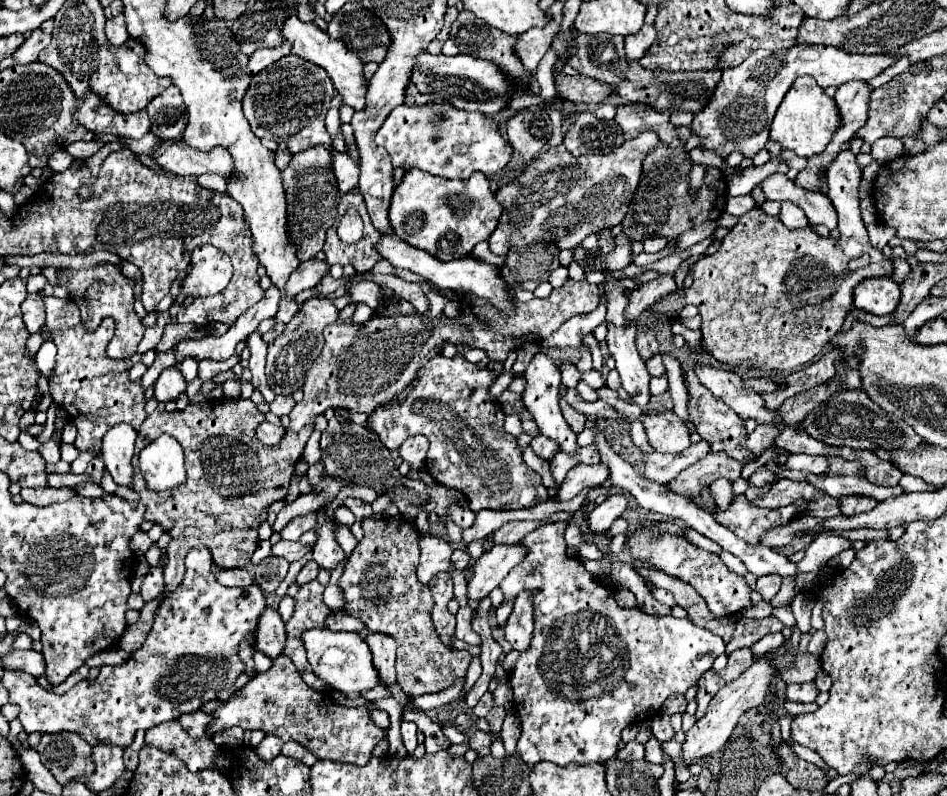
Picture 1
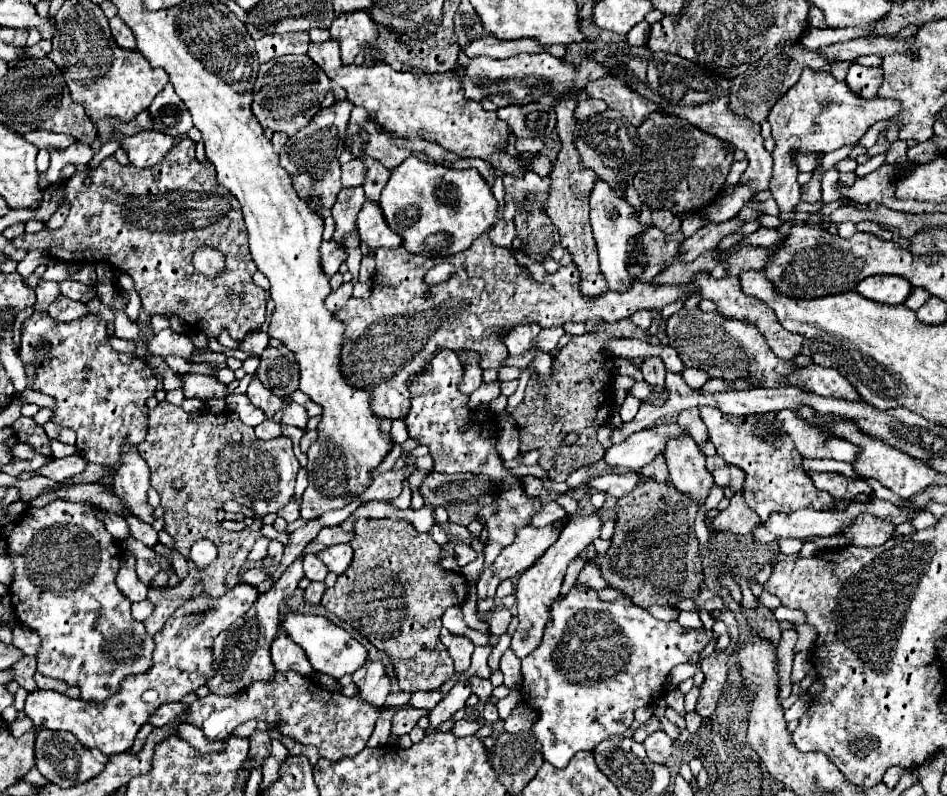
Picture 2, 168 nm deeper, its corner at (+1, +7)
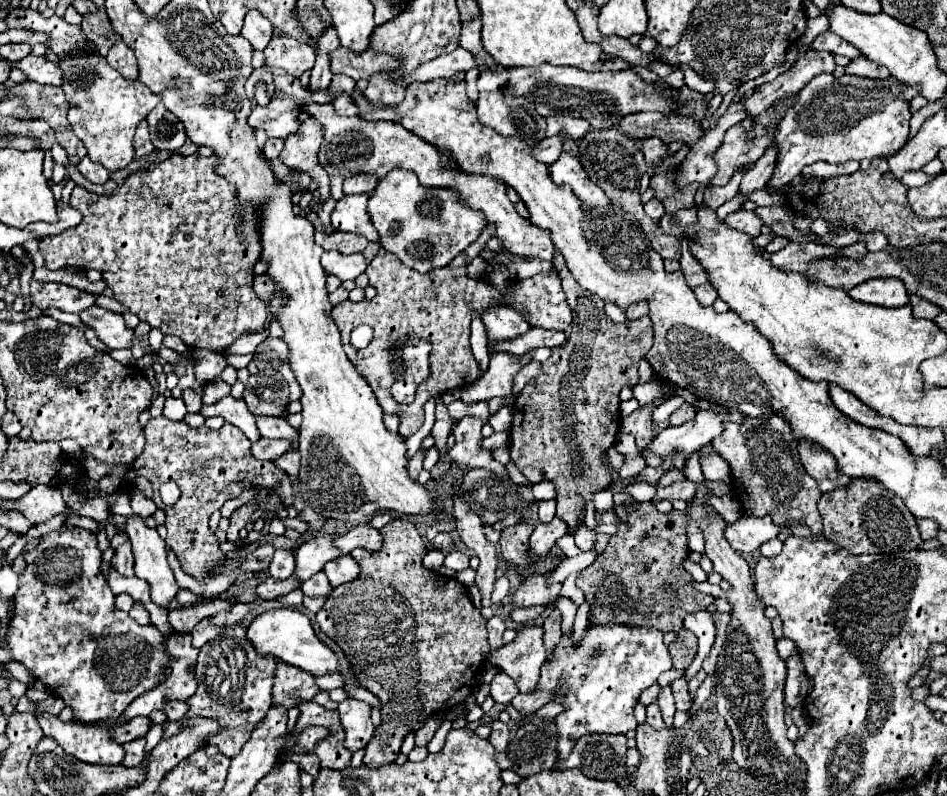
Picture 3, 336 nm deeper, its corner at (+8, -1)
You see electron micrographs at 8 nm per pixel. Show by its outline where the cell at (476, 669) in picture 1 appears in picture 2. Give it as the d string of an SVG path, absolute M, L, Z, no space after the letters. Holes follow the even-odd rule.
M468 680L456 684L456 686L430 710L430 714L428 714L430 726L436 728L436 726L440 726L444 720L450 720L450 716L452 716L456 710L460 710L460 708L466 706L466 700L468 700L470 694L472 694L472 686L470 686Z

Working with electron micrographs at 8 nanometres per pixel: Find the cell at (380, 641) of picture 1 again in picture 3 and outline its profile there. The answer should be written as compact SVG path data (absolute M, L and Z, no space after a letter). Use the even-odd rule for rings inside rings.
M343 700L339 704L339 716L341 726L345 730L345 748L349 752L357 752L367 746L369 738L373 736L373 724L371 724L371 706L359 700Z

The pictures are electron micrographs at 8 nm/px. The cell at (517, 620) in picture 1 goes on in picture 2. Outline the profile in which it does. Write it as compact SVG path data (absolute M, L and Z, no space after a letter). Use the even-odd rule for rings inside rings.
M592 512L588 516L572 516L568 520L568 524L564 526L560 538L546 550L546 554L540 560L536 560L526 572L520 574L520 580L516 584L516 606L518 606L520 624L512 636L512 644L510 644L510 648L514 650L514 654L518 658L528 656L532 650L536 650L540 646L540 638L542 638L544 626L548 622L548 606L560 594L560 586L562 586L566 568L576 556L580 556L580 552L586 546L590 546L600 536L600 526L602 526L602 520L600 520L598 512Z

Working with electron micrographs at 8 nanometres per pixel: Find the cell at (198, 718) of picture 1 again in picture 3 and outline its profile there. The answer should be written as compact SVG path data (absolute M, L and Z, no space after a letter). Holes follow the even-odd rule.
M137 716L137 718L131 718L127 720L125 724L117 726L115 732L113 732L113 740L119 742L119 744L125 744L125 742L131 742L139 736L145 736L151 728L151 722L147 716Z

